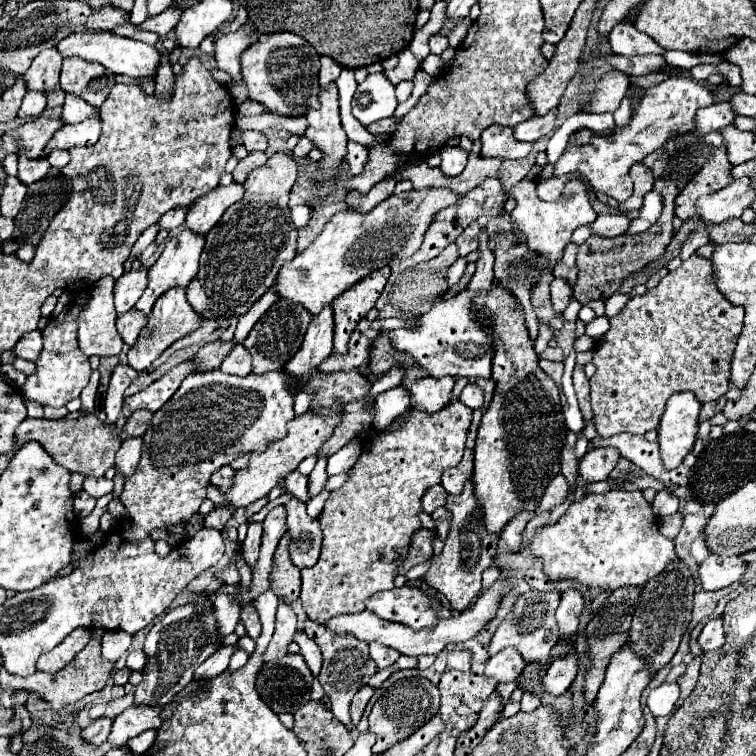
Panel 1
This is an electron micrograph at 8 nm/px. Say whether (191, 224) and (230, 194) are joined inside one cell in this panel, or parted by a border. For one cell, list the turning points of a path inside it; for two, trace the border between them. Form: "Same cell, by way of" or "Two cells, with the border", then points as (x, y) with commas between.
Same cell, by way of (203, 220)

